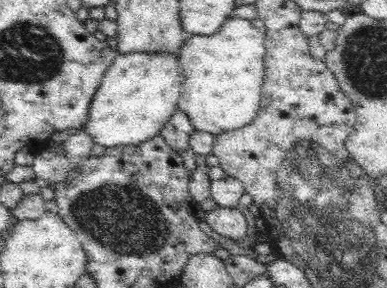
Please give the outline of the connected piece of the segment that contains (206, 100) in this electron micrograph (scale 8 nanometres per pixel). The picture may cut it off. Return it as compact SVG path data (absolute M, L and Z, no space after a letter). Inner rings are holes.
M241 17L226 18L214 35L191 36L179 55L182 89L177 107L183 111L195 131L219 135L232 129L248 126L260 109L260 95L265 78L266 47L263 32L252 26L250 20Z

